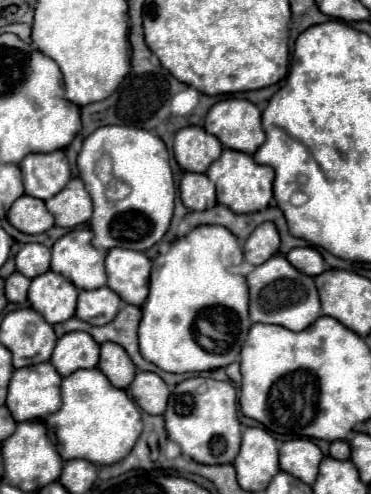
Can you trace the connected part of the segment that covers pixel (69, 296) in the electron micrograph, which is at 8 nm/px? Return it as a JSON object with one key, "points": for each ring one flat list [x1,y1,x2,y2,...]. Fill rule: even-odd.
{"points":[[53,270,31,280,29,304,49,320,49,324,59,324,75,314,77,288,73,282]]}

